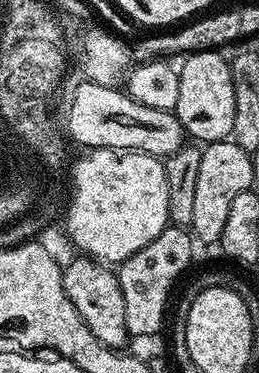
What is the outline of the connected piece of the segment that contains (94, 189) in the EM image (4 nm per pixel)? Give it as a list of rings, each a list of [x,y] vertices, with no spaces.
[[[110,147],[90,150],[71,167],[73,192],[69,195],[69,212],[65,215],[65,231],[78,247],[82,256],[96,259],[106,265],[120,265],[147,241],[155,241],[165,227],[170,226],[167,209],[167,173],[158,156],[145,155],[141,151],[112,151]]]

